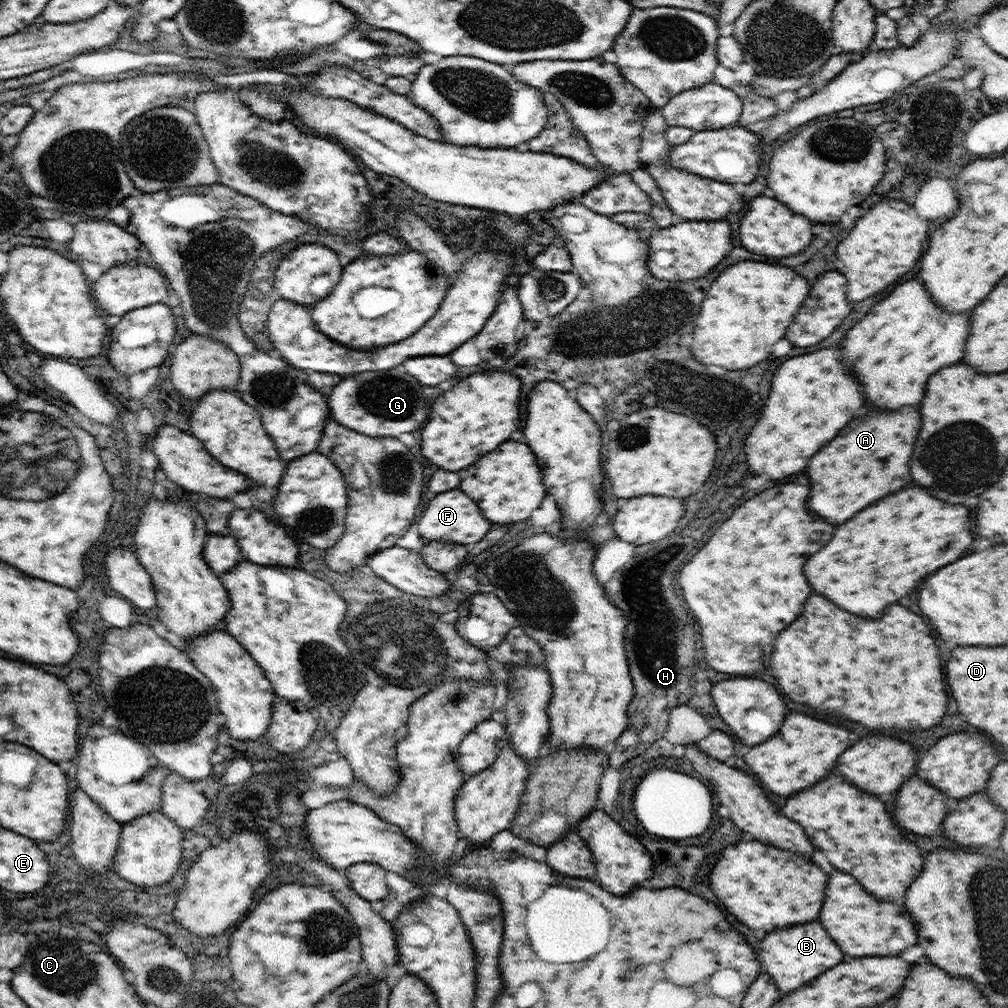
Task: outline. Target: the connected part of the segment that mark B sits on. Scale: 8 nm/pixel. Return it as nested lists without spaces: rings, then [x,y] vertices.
[[[820,922],[810,924],[798,924],[794,928],[780,928],[776,932],[770,932],[760,946],[760,960],[766,966],[766,972],[774,976],[774,982],[780,990],[780,994],[788,994],[806,982],[812,982],[816,976],[824,974],[828,968],[840,964],[844,960],[844,952],[838,948],[838,944],[828,936],[824,926]]]

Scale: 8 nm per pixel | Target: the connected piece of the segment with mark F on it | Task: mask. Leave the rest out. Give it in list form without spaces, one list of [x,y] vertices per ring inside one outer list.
[[[460,488],[441,492],[434,499],[424,503],[414,526],[418,526],[418,534],[423,542],[445,540],[448,543],[457,542],[466,546],[479,543],[488,533],[488,528],[491,528],[490,522],[482,516],[480,508],[476,508],[476,504],[468,496],[464,496]]]

